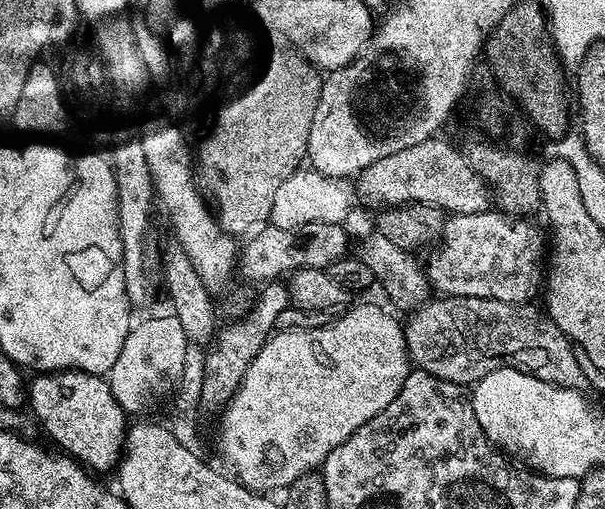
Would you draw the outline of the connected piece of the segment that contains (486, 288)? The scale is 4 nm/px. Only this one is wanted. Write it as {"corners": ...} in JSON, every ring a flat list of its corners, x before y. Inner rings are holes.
{"corners":[[499,211,449,216,443,224,440,238,444,238,440,246,426,262,428,282,437,294,449,297,494,299,511,305,529,304,533,300,531,297,541,292,542,270,546,265,546,237,532,223]]}

